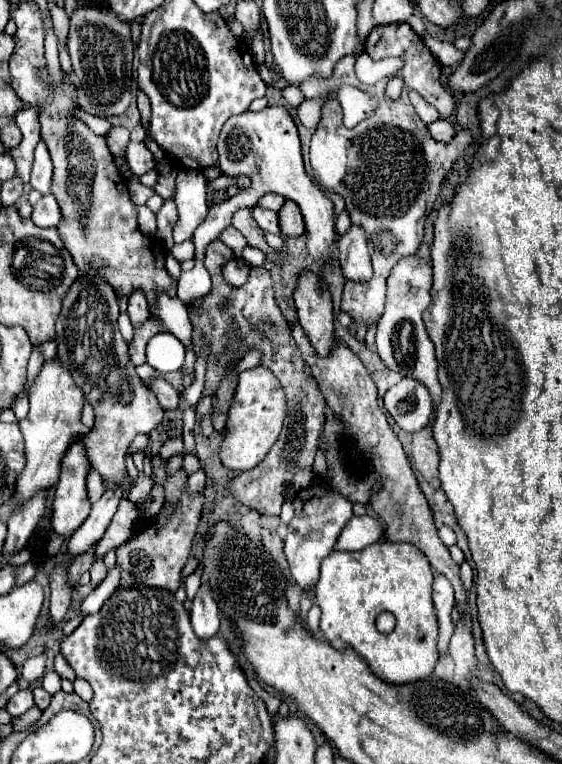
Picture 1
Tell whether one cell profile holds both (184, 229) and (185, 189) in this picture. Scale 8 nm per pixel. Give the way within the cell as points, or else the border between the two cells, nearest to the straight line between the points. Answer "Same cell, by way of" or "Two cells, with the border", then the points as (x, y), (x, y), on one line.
Same cell, by way of (187, 209)

